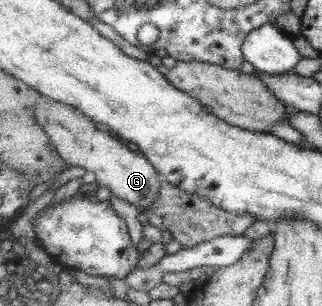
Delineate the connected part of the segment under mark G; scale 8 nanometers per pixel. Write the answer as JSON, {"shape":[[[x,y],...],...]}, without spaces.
{"shape":[[[44,95],[35,106],[35,117],[39,125],[47,131],[66,167],[80,167],[94,173],[99,185],[111,190],[114,196],[134,205],[140,213],[146,214],[147,210],[156,206],[163,178],[142,152],[132,151],[119,139],[110,136],[108,131],[98,130],[96,122],[80,109]]]}

